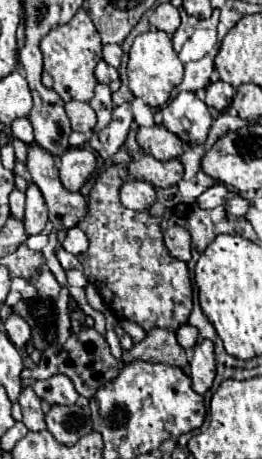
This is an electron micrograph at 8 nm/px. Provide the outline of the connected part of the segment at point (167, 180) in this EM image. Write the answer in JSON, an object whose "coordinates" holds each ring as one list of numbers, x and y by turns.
{"coordinates":[[144,154,140,160,132,160,128,166,110,166,96,178,90,192,90,216,78,224,90,240,90,248,78,256,88,282,96,286,116,318,136,322,146,332,150,328,166,328,176,332,188,322,192,312,192,282,186,262,174,260,166,252,161,219,143,218,141,213,123,208,118,190,128,178,146,180,154,186,174,186,182,174,184,168,178,158,160,162,150,154]]}

